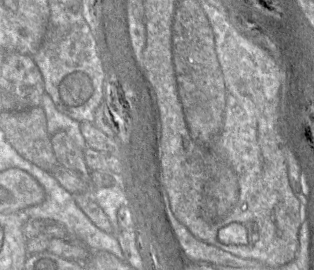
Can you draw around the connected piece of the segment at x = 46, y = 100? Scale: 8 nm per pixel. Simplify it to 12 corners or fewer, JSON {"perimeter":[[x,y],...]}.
{"perimeter":[[46,92],[41,107],[49,135],[65,131],[84,152],[80,122],[59,111]]}

